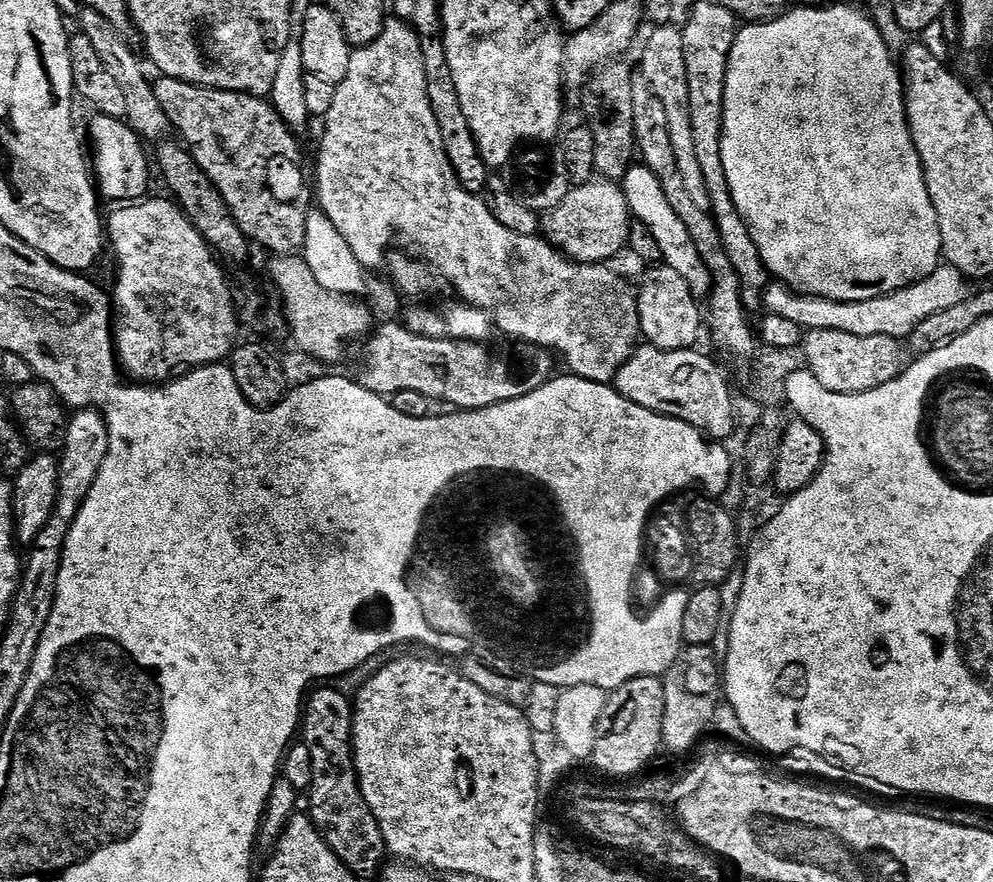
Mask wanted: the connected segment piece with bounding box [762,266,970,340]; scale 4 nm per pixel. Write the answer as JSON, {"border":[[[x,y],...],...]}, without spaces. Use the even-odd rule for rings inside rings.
{"border":[[[941,266],[926,278],[916,280],[897,292],[878,298],[866,298],[862,302],[838,302],[830,298],[805,296],[794,291],[790,285],[769,283],[762,293],[762,308],[769,316],[787,318],[802,330],[842,330],[842,334],[858,334],[858,338],[889,336],[895,340],[907,338],[918,326],[933,314],[942,314],[950,306],[958,306],[970,294],[969,281],[957,268]]]}

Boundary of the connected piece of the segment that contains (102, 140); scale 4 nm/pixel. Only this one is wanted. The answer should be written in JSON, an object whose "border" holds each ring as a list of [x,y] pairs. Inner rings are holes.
{"border":[[[93,115],[92,120],[92,144],[96,147],[96,164],[94,160],[94,184],[99,195],[108,200],[120,200],[116,202],[136,202],[145,195],[148,188],[148,164],[150,168],[150,156],[144,153],[145,141],[124,120],[115,120],[109,116]]]}

